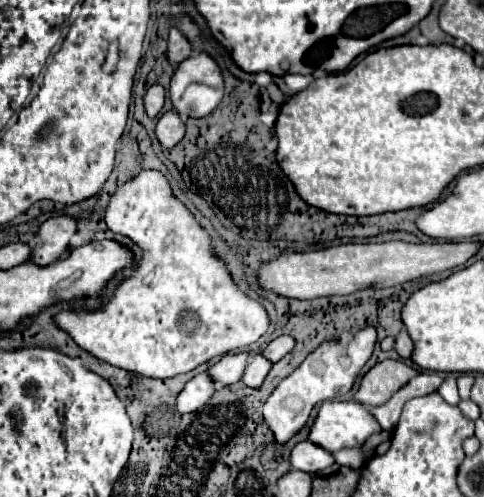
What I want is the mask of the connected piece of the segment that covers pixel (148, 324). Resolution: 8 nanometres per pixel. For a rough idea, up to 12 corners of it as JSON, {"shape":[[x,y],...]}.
{"shape":[[142,170],[106,208],[144,256],[80,348],[172,378],[254,344],[266,308]]}

